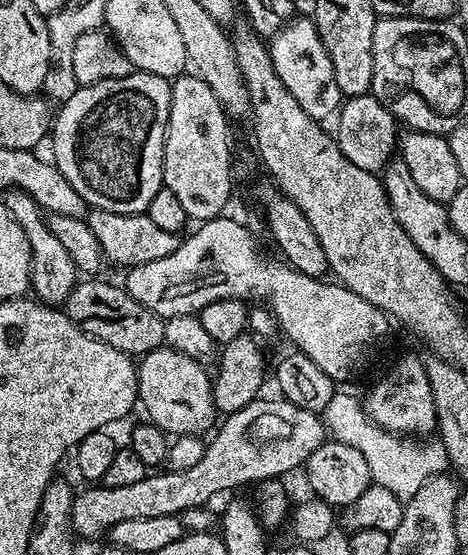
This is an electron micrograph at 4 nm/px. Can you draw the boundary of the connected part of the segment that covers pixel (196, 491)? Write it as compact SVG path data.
M261 396L256 399L255 402L251 402L250 404L246 404L246 408L238 408L238 412L234 412L233 414L227 415L219 423L218 429L215 431L216 439L213 442L209 441L204 448L204 455L202 456L202 460L198 460L198 464L194 464L194 468L186 468L185 470L173 470L169 469L167 471L168 474L160 474L164 472L152 472L149 473L148 477L143 478L142 480L138 480L138 484L126 484L126 488L84 488L88 490L79 491L76 494L76 499L74 500L74 504L72 505L72 528L73 531L77 535L80 534L84 538L96 538L99 534L107 535L114 524L122 524L122 520L134 520L141 516L170 516L171 514L179 516L186 509L192 509L195 506L203 506L207 507L209 503L212 501L211 498L215 496L215 494L220 494L223 490L236 490L239 486L244 486L247 482L256 482L255 484L263 484L269 480L280 480L285 476L283 474L288 474L291 470L296 470L305 465L307 463L308 457L314 453L316 449L320 447L320 445L326 441L326 431L324 428L324 419L321 417L319 413L315 410L307 410L306 408L298 408L298 404L294 404L293 402L287 402L287 400L283 396L276 396L276 399L267 398L267 396Z

